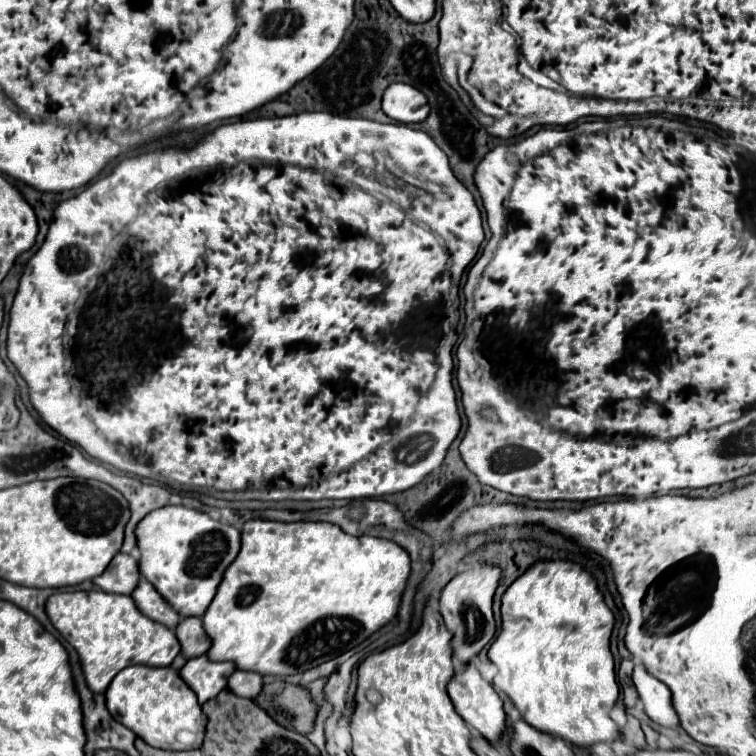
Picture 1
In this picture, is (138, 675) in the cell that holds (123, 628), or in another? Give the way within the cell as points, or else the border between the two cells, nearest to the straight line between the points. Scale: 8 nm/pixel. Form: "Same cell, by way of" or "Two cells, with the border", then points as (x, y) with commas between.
Two cells, with the border (105, 695), (114, 676), (128, 666), (166, 667), (172, 665)

